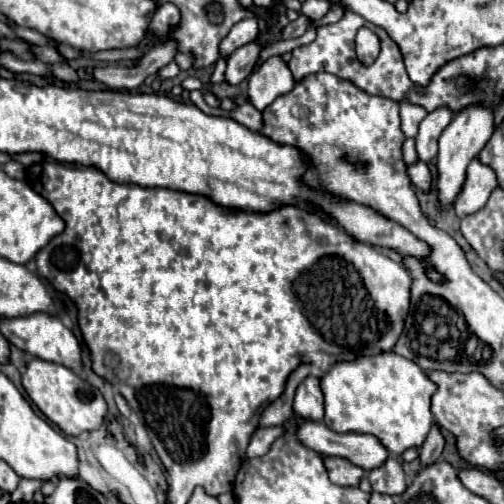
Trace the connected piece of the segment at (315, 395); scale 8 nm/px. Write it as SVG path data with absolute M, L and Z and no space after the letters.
M307 376L299 384L293 410L305 420L323 420L323 390L319 376Z

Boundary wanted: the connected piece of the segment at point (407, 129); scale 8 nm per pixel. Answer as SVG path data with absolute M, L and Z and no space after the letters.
M401 102L401 128L405 132L405 136L413 138L417 134L419 122L427 116L427 110L421 106L413 106L407 102Z

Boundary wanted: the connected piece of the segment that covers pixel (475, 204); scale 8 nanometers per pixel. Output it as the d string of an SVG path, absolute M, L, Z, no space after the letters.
M473 158L467 168L465 186L455 202L455 214L459 218L465 218L467 214L481 210L497 186L499 182L495 172L487 164L483 164L479 158Z

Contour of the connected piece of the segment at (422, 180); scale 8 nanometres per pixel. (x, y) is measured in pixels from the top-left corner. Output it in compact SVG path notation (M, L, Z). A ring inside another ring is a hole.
M417 160L415 164L409 164L407 166L407 174L411 178L411 182L421 188L421 190L429 190L431 188L431 174L429 174L429 168L423 160Z

